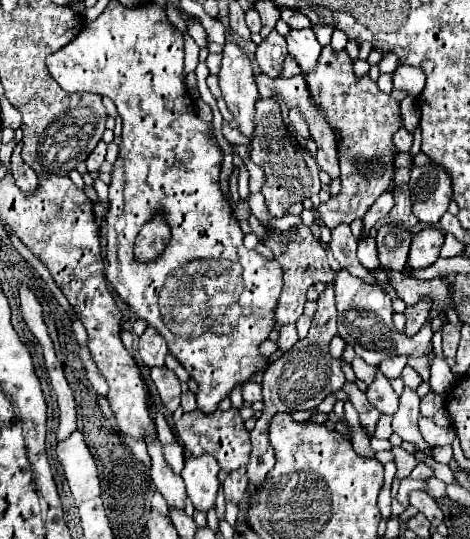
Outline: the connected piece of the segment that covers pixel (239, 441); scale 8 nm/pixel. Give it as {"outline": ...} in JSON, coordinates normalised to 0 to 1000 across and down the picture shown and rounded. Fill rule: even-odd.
{"outline":[[[494,755],[489,763],[455,763],[451,770],[438,770],[430,763],[409,763],[409,766],[391,766],[383,781],[374,781],[374,807],[379,818],[387,818],[387,826],[409,840],[409,844],[434,844],[447,840],[464,852],[464,863],[477,874],[498,874],[511,863],[523,863],[532,852],[532,814],[528,814],[528,800],[519,792],[519,781],[511,774],[511,766]]]}

